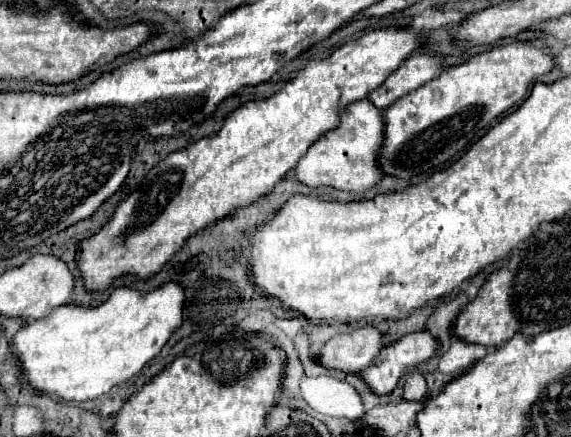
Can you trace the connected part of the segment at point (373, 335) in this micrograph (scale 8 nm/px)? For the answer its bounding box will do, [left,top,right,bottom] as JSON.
[316,327,382,373]

